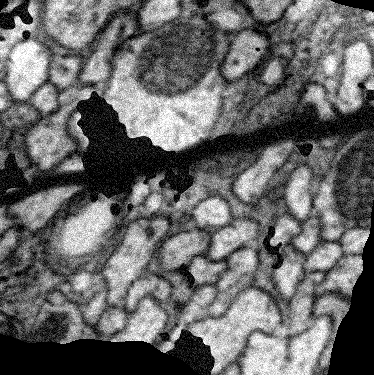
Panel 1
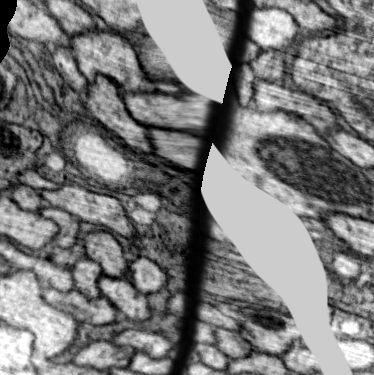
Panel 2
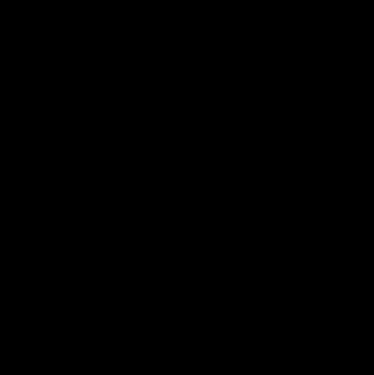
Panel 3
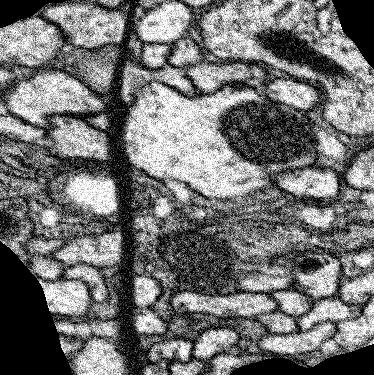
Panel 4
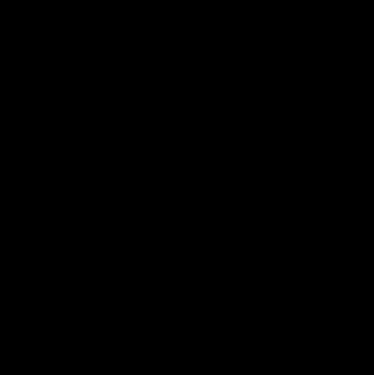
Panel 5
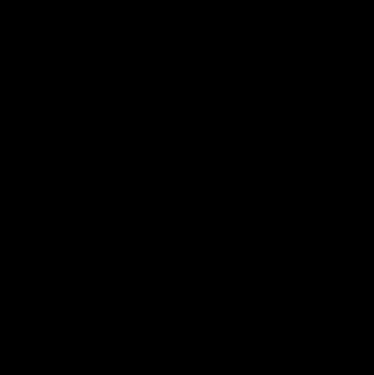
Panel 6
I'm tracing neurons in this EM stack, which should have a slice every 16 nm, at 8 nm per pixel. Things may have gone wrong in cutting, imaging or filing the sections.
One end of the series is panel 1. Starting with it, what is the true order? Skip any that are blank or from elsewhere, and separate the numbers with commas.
1, 2, 4

